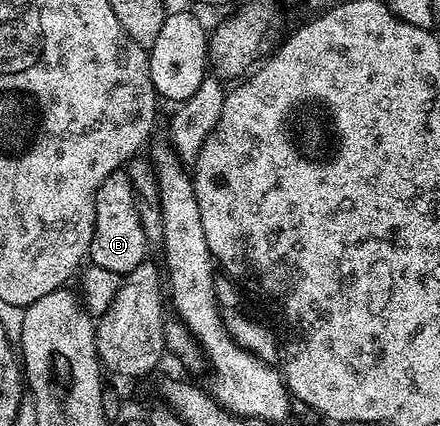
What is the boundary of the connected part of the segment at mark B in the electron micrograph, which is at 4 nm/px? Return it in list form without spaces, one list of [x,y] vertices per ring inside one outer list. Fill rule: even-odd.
[[[113,172],[101,183],[95,196],[95,226],[89,254],[90,264],[105,271],[126,275],[147,256],[145,234],[137,215],[134,187],[126,172]]]

